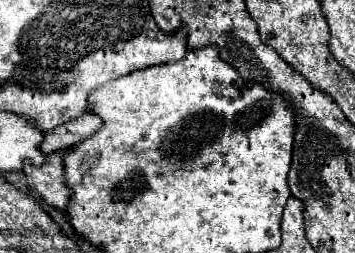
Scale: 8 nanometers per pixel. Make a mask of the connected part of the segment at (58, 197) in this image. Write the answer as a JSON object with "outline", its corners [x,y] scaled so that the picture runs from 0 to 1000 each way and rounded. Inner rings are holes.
{"outline":[[[161,601],[144,609],[144,632],[121,648],[121,664],[70,664],[82,743],[138,814],[183,830],[194,806],[194,743],[183,735],[177,696],[177,625],[161,625]]]}

